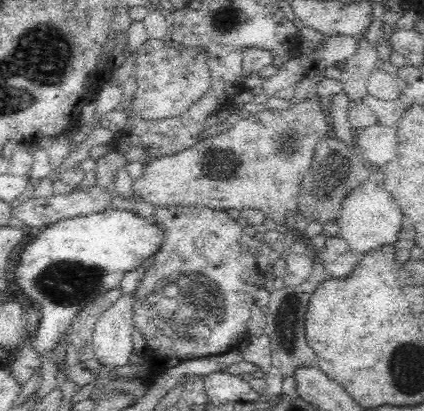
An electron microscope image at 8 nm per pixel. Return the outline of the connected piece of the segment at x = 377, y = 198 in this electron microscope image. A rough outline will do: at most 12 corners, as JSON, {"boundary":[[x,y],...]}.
{"boundary":[[369,177],[343,201],[339,236],[362,256],[393,245],[402,228],[400,205]]}

